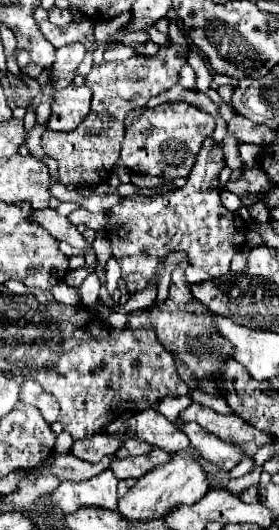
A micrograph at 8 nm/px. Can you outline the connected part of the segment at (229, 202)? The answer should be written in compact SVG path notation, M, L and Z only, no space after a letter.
M221 190L221 202L223 202L223 206L225 206L227 210L231 210L231 212L237 212L239 206L241 206L241 198L235 196L235 194L229 192L229 190Z

